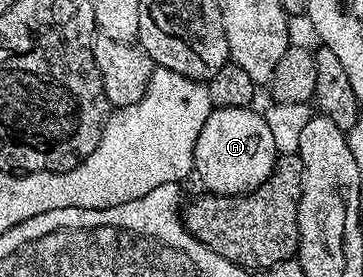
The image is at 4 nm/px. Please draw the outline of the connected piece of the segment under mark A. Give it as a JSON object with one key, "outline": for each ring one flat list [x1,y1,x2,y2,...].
{"outline":[[213,108,198,135,194,147,194,173,200,176,203,188,209,193,221,193,227,197,238,197,253,193,272,174,277,159,274,139,270,127,266,127,263,112,255,108]]}

